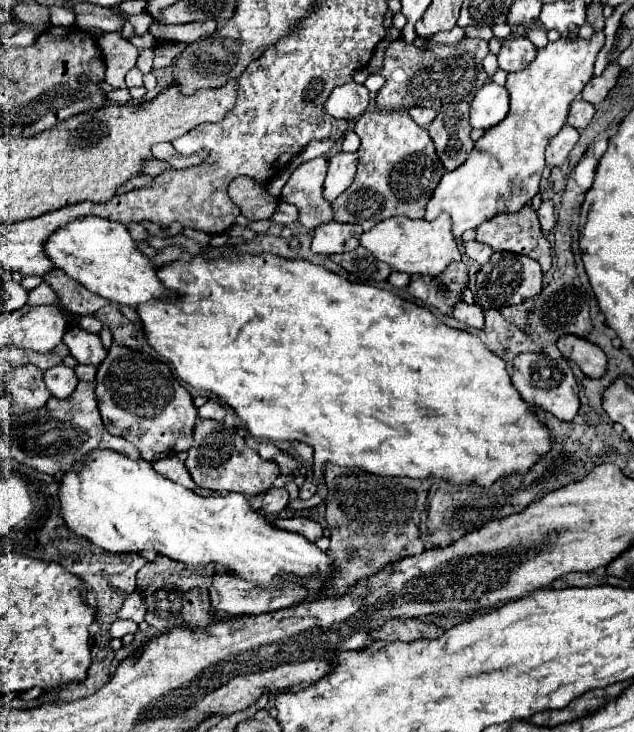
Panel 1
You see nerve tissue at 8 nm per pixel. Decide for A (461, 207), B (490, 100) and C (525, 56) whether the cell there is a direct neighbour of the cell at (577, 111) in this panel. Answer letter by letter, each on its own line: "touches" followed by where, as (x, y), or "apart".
A: touches (570, 107)
B: apart
C: apart

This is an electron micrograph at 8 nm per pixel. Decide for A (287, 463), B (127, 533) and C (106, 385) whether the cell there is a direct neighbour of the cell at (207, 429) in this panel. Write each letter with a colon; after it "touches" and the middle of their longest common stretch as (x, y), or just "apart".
A: touches (278, 466)
B: touches (233, 491)
C: touches (192, 436)

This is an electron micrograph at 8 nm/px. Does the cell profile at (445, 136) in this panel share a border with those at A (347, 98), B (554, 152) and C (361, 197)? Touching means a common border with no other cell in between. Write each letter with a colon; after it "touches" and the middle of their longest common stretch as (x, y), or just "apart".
A: apart
B: apart
C: touches (435, 150)

